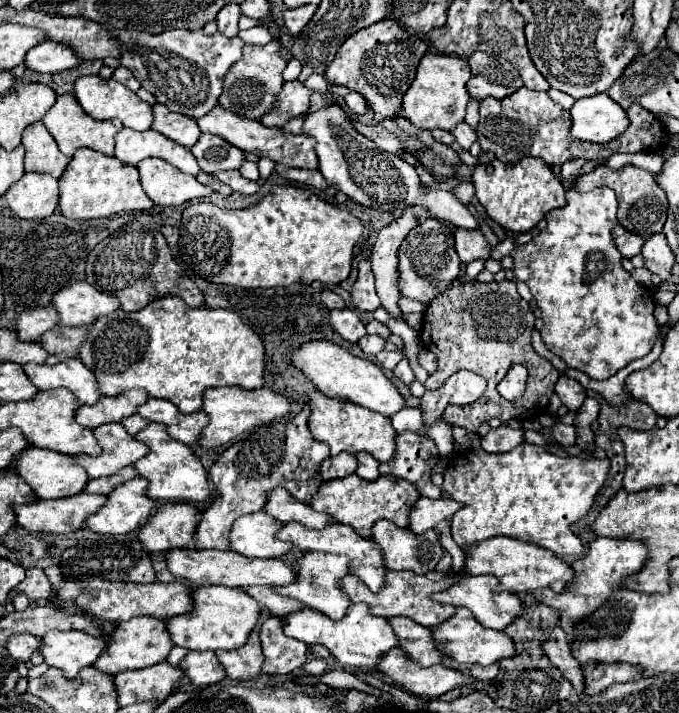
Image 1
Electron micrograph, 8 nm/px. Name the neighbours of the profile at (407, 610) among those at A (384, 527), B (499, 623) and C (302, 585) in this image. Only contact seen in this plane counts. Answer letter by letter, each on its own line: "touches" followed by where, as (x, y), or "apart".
A: touches (409, 570)
B: touches (443, 591)
C: touches (343, 589)

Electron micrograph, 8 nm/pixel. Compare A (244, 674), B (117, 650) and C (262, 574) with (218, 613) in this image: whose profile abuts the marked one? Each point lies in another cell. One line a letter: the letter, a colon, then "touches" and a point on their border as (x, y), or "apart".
A: touches (237, 647)
B: touches (169, 633)
C: touches (220, 585)

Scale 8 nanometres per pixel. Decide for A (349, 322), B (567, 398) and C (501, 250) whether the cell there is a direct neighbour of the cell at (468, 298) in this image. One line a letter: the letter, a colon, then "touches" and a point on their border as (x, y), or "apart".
A: apart
B: touches (555, 383)
C: apart

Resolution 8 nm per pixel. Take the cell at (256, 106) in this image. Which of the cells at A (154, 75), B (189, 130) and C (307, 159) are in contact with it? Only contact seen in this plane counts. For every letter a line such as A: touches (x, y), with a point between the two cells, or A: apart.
A: touches (228, 70)
B: apart
C: touches (237, 113)

